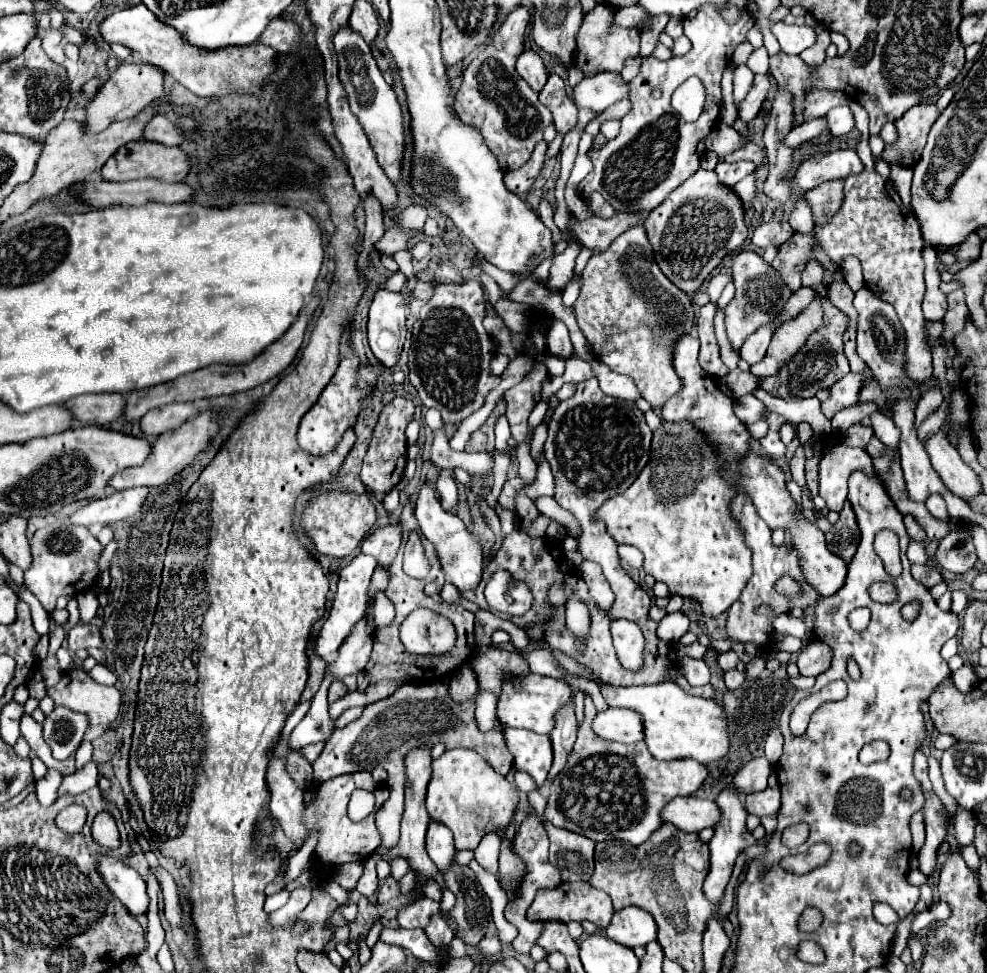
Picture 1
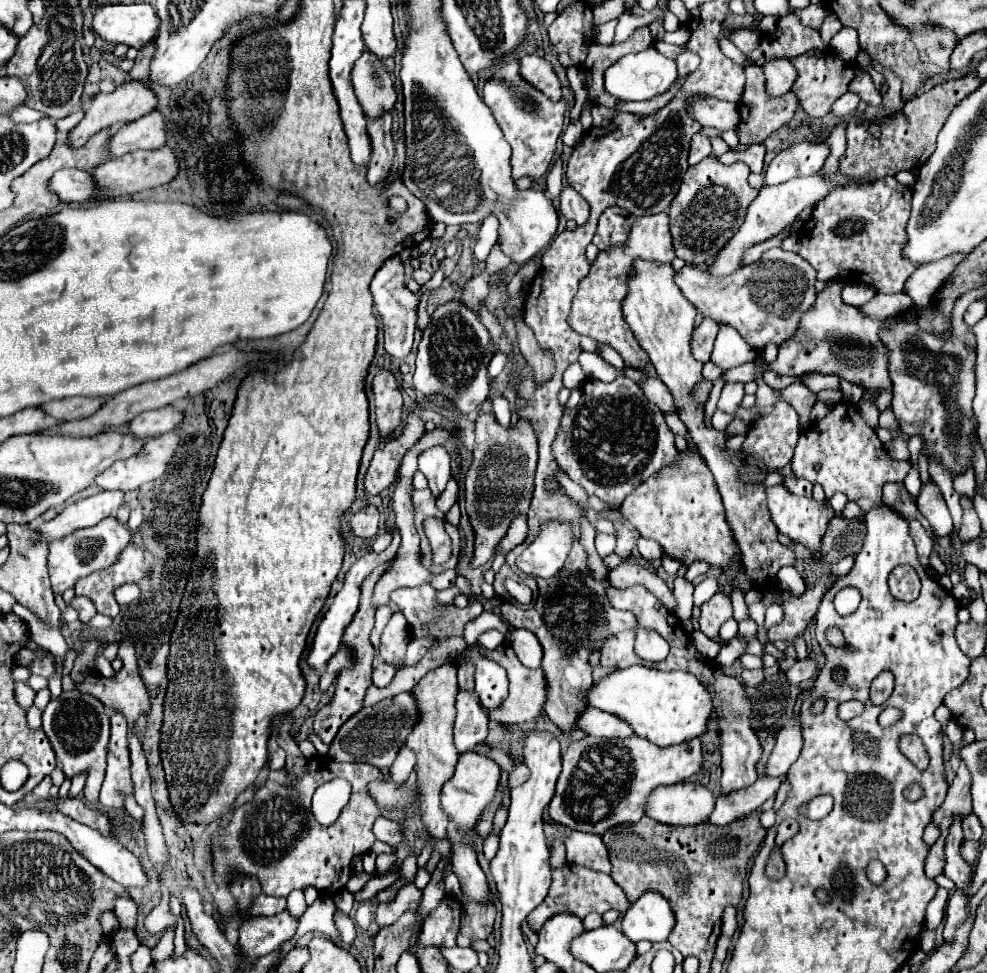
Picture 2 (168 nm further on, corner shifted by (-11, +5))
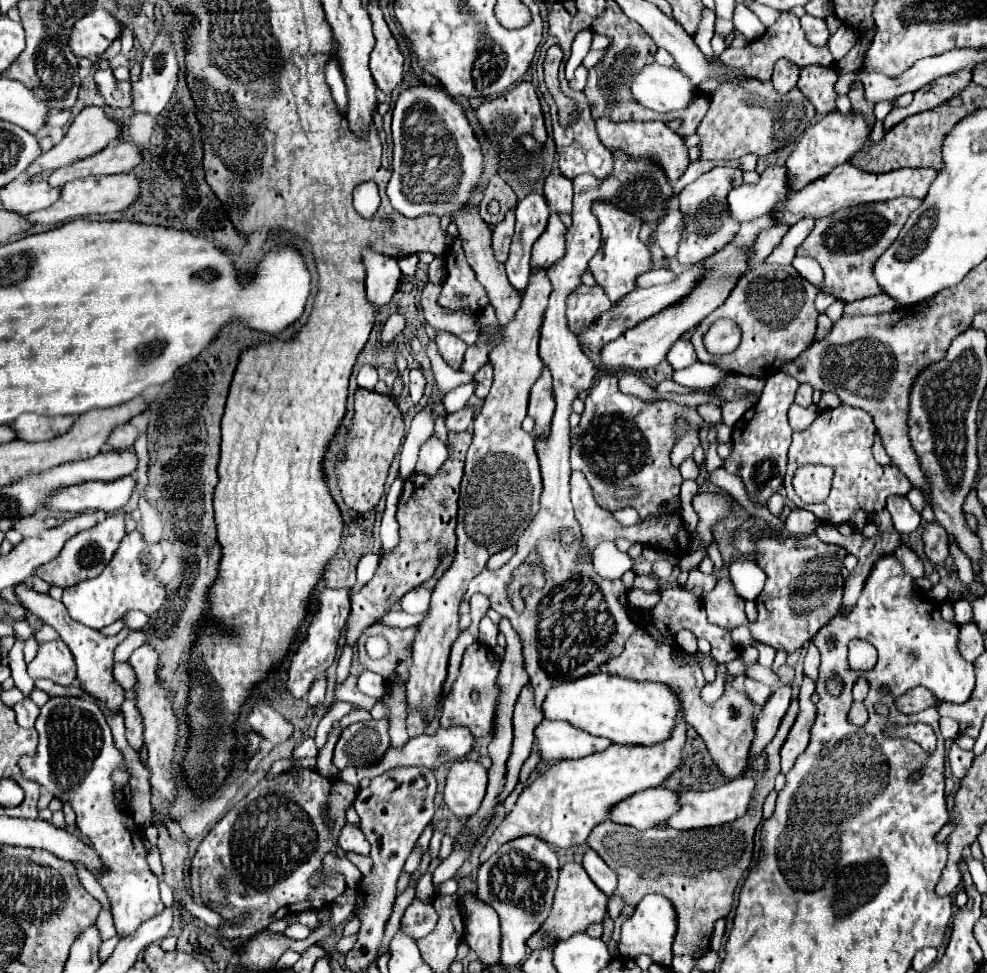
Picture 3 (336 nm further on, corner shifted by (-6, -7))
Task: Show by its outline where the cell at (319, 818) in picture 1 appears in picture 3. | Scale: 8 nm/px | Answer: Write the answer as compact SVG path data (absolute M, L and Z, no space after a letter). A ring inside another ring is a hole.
M291 770L287 774L279 774L273 780L261 780L241 802L237 802L203 838L199 844L189 870L189 884L193 896L199 898L207 908L213 908L221 914L223 924L217 928L217 934L225 940L243 940L253 936L259 930L265 930L275 918L285 918L289 914L299 914L303 910L317 910L345 892L345 880L341 876L333 876L333 880L325 880L321 888L309 888L309 876L321 868L321 860L329 848L337 848L337 836L341 826L345 824L345 808L355 800L359 786L345 784L343 780L331 780L329 788L323 784L323 776L315 770ZM323 810L327 816L335 818L335 832L323 828ZM219 878L227 880L227 890L217 884ZM241 914L251 914L241 924L233 924L233 920Z

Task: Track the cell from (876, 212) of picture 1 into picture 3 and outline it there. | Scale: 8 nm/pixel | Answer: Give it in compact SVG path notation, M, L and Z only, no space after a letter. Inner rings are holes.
M893 198L885 202L871 202L837 210L833 216L817 220L813 232L797 248L797 256L815 258L825 274L821 292L833 294L845 304L881 294L881 288L877 288L877 280L873 280L873 264L877 256L881 256L881 252L885 252L893 244L909 214L919 206L919 198Z

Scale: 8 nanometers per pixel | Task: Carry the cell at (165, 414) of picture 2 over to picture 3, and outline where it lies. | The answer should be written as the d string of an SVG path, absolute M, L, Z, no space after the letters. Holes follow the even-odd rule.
M121 424L107 438L107 448L129 450L129 448L133 448L133 442L137 440L137 436L139 436L139 430L133 424Z

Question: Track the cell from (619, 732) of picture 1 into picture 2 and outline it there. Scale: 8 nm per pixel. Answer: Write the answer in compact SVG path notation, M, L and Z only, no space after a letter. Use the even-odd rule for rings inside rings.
M586 708L578 718L578 728L586 730L586 734L600 738L626 738L632 736L634 730L628 722L610 712L602 712L598 708Z

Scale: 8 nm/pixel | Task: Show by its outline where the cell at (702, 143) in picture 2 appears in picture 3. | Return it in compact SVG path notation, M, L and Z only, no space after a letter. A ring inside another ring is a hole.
M599 118L597 136L603 142L603 146L609 150L621 150L631 158L639 158L639 160L647 160L647 162L653 160L653 164L657 164L665 172L669 182L677 180L689 164L687 148L681 142L681 136L677 136L673 130L669 130L663 122L611 122L611 120Z

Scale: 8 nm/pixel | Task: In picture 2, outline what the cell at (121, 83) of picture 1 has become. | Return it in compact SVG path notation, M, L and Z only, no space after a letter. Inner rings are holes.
M126 80L124 84L116 86L114 92L110 94L98 94L94 98L94 102L90 104L90 108L86 108L86 114L84 114L84 120L68 134L68 142L72 146L82 146L88 142L90 136L98 134L100 130L108 128L108 126L114 126L114 124L126 124L126 122L132 122L132 120L138 120L140 116L152 112L158 104L158 98L156 98L156 92L142 80Z

